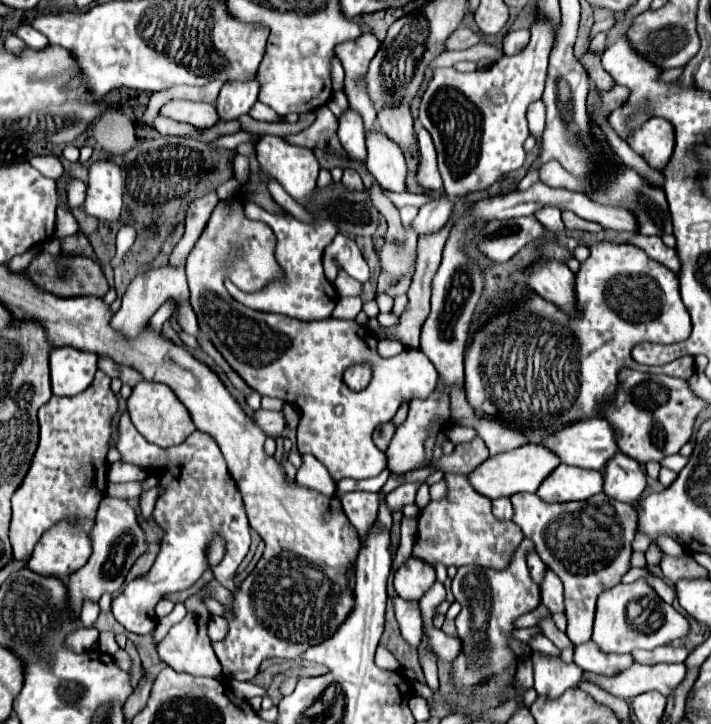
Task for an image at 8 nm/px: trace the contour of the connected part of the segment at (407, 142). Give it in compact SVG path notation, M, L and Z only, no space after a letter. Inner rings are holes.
M381 109L377 115L377 123L381 131L395 141L401 149L415 147L415 129L413 129L413 117L409 109Z

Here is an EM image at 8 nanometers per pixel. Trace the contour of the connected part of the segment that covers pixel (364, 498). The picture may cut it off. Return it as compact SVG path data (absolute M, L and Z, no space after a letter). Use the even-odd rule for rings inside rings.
M391 475L385 483L385 487L379 493L363 493L363 491L353 491L347 493L345 497L341 497L342 509L349 517L349 521L355 525L359 539L363 539L363 535L369 533L373 521L377 519L379 513L379 501L381 497L385 497L389 491L393 491L397 487L397 475Z

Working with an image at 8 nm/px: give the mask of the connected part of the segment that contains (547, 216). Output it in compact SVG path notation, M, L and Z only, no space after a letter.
M543 207L543 209L539 209L539 211L535 213L535 217L537 217L549 231L559 233L559 231L565 229L565 225L563 225L563 221L561 221L561 211L557 211L555 207Z

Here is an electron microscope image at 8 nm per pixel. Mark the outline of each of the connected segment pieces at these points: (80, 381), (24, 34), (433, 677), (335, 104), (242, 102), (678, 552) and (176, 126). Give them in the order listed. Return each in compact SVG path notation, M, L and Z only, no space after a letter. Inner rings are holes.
M69 345L53 349L49 363L53 395L59 397L71 397L85 391L97 371L94 366L94 353Z
M21 25L21 27L15 31L15 35L21 37L21 39L27 43L27 47L31 47L31 49L35 49L35 51L43 51L43 49L49 47L47 37L45 37L41 31L33 29L31 25Z
M423 635L423 641L421 641L421 647L419 647L419 663L423 667L423 673L425 673L425 683L431 691L437 691L439 689L439 679L437 679L437 661L435 657L427 651L427 639Z
M335 95L335 97L329 101L329 105L331 105L331 111L335 113L337 119L349 109L349 105L347 105L347 97L345 97L345 95Z
M253 77L251 81L227 81L217 99L217 109L223 121L231 121L239 115L249 113L249 109L257 101L259 89L261 85L257 77Z
M663 539L663 541L659 541L659 543L661 543L661 547L663 547L663 553L665 553L665 555L671 555L671 557L683 557L683 555L685 555L683 547L681 547L679 543L671 541L671 539Z
M157 115L151 123L149 123L151 129L157 129L161 135L185 135L185 133L195 133L195 127L191 125L185 125L185 123L177 123L165 115Z

